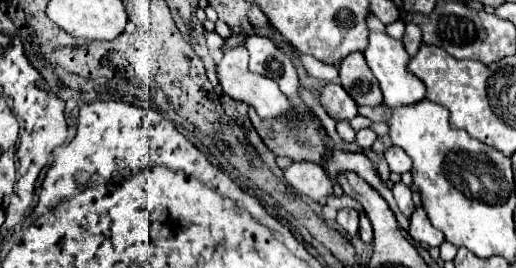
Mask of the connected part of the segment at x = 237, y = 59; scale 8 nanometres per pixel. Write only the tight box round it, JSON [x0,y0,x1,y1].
[216,44,290,118]

